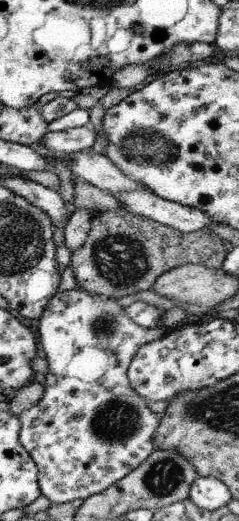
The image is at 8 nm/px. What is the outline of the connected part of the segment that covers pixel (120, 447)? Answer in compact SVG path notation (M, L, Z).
M77 287L56 292L38 319L35 338L45 356L47 374L39 402L17 417L20 425L18 442L35 464L40 494L50 504L69 503L101 493L154 452L152 437L160 417L153 414L146 401L131 389L126 371L139 346L159 339L169 329L135 325L124 316L123 309L111 298L100 300Z

